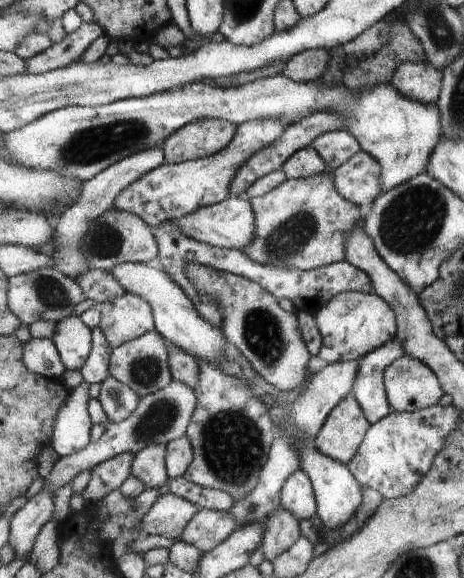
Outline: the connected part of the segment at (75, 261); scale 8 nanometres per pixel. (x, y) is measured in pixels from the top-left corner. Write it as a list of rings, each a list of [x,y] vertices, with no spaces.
[[[151,147],[151,149],[139,151],[139,153],[135,153],[135,155],[127,157],[127,159],[111,165],[109,169],[105,169],[105,171],[97,175],[97,177],[94,177],[92,180],[87,180],[85,187],[83,187],[81,199],[55,220],[57,249],[55,249],[53,257],[48,261],[57,265],[59,270],[74,280],[77,279],[81,273],[89,271],[91,265],[89,265],[89,261],[87,261],[87,257],[85,257],[85,251],[83,251],[83,237],[85,237],[85,233],[89,230],[89,225],[95,223],[101,215],[115,207],[115,201],[117,201],[119,193],[128,185],[131,185],[146,173],[161,167],[161,165],[165,163],[164,149],[161,149],[161,147]]]

